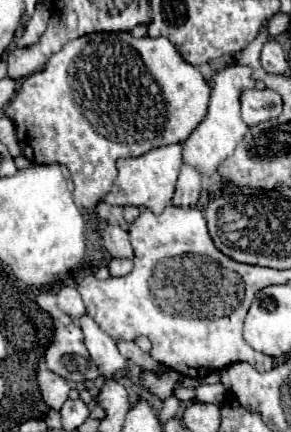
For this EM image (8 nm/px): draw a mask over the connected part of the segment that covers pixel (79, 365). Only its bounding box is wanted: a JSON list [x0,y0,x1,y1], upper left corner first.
[45,322,101,384]

